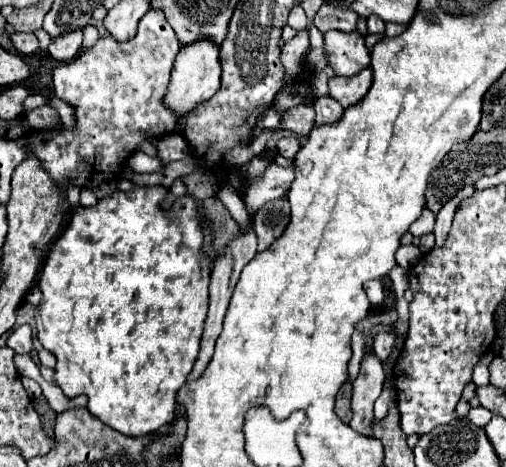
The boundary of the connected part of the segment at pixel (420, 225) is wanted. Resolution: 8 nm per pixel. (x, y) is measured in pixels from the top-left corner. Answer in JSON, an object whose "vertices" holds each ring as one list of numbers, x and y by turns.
{"vertices":[[425,207,423,213,421,213,421,217,409,227,409,233,413,233,415,237,421,237,421,235,431,233,433,227,435,227,435,213,427,211,427,207]]}

